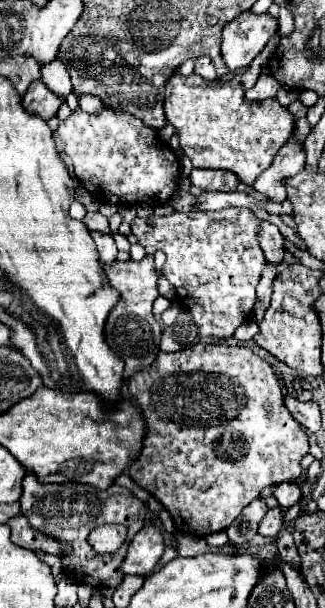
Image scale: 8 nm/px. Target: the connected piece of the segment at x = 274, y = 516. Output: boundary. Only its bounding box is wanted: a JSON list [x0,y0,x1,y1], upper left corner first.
[258,507,282,537]

